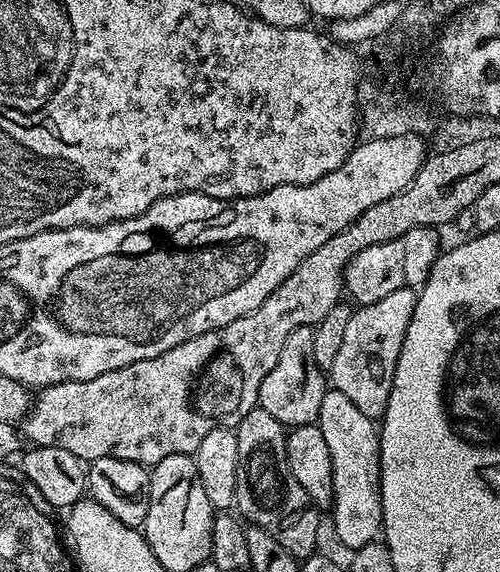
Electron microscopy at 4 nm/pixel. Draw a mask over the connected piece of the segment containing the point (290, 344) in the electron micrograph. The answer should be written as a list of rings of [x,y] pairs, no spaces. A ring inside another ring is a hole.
[[[313,327],[295,328],[295,332],[287,336],[287,344],[283,344],[283,352],[279,352],[275,368],[271,368],[271,372],[263,376],[263,384],[259,384],[257,406],[271,412],[271,416],[275,416],[275,420],[279,420],[286,428],[314,425],[319,416],[319,404],[323,404],[327,378],[315,364],[315,355],[311,348],[313,341]]]

